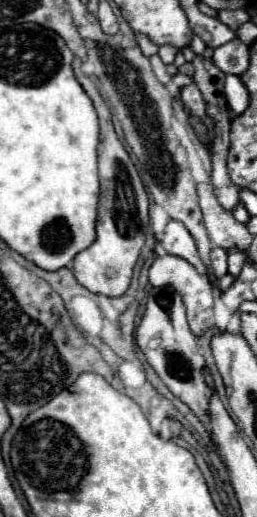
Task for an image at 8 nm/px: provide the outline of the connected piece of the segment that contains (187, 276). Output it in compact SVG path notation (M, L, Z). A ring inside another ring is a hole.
M162 256L162 258L156 258L154 264L149 269L148 279L153 287L164 288L166 286L172 286L176 292L180 292L184 304L186 304L186 312L188 312L188 324L190 324L190 330L194 336L204 336L204 332L208 332L214 322L212 322L212 316L214 316L214 298L212 298L212 282L208 276L202 276L196 272L194 266L190 266L186 260L182 258L176 258L176 256Z

